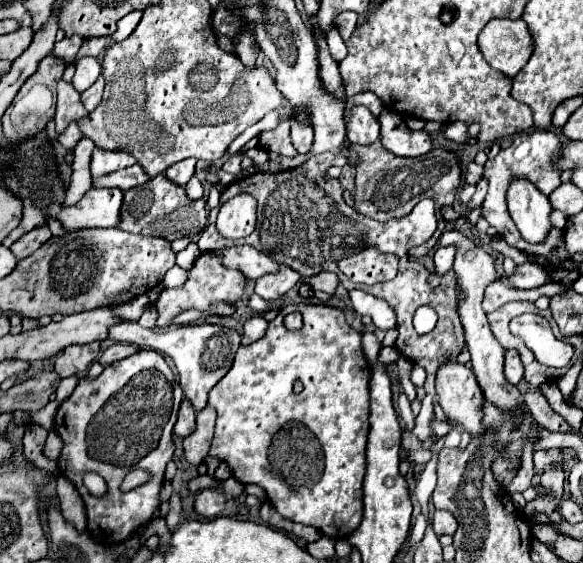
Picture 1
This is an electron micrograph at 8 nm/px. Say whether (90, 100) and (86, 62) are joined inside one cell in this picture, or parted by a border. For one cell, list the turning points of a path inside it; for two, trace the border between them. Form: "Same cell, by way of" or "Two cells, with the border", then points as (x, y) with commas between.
Two cells, with the border (80, 94), (89, 89), (102, 76)

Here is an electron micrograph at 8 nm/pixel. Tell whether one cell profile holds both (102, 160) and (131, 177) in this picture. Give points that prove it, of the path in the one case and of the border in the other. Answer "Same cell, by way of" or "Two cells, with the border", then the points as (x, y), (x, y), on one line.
Two cells, with the border (94, 180), (98, 180), (99, 177), (107, 176), (108, 174), (120, 171), (121, 169), (126, 169), (127, 167), (132, 167), (133, 165), (137, 164)

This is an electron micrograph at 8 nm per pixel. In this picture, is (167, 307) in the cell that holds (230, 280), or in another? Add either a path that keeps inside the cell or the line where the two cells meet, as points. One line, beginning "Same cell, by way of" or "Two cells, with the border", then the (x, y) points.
Same cell, by way of (210, 296), (172, 305)

